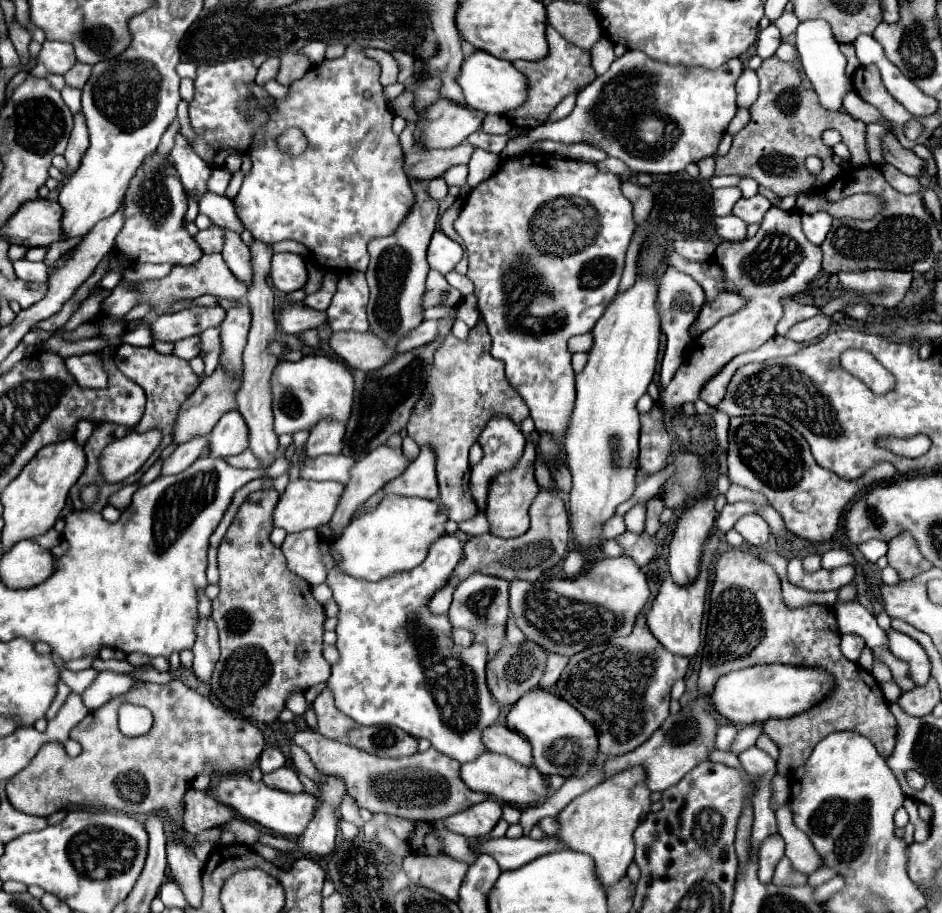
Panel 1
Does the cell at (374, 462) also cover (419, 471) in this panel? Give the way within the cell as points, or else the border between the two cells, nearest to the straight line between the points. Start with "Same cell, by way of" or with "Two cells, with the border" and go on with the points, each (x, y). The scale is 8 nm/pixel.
Two cells, with the border (351, 520), (361, 505), (364, 505), (388, 482), (400, 477), (411, 466), (411, 461)

